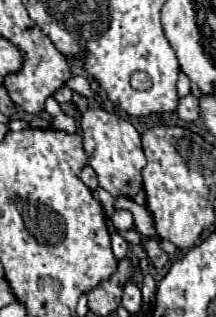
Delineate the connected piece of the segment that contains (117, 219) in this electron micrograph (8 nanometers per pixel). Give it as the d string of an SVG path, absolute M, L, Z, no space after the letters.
M115 211L111 221L113 221L117 231L129 231L129 229L133 229L133 217L131 217L129 211Z

